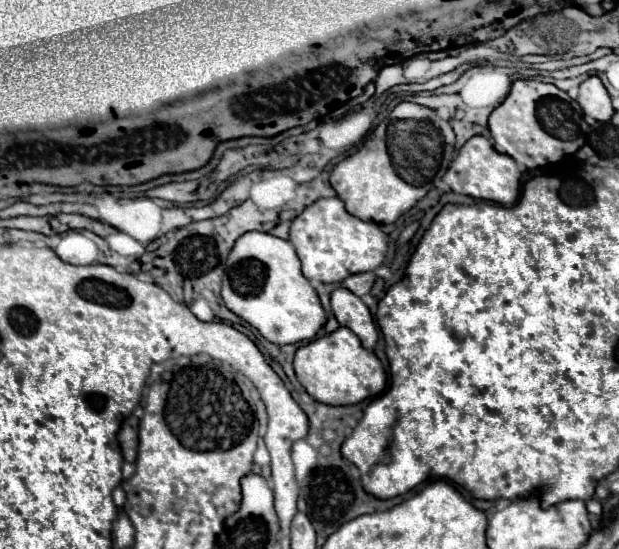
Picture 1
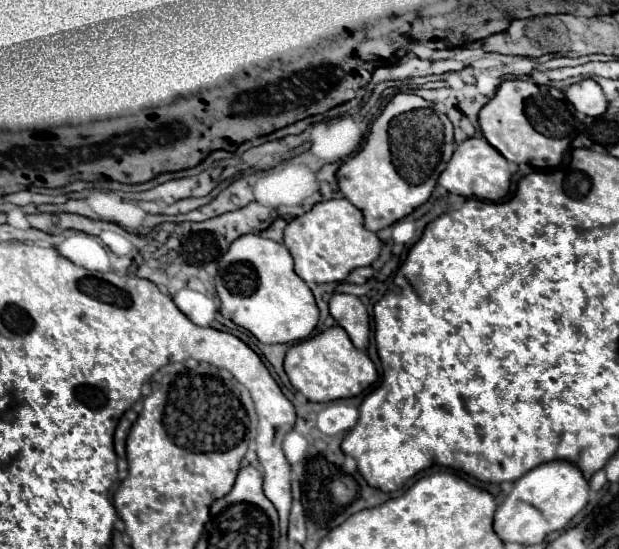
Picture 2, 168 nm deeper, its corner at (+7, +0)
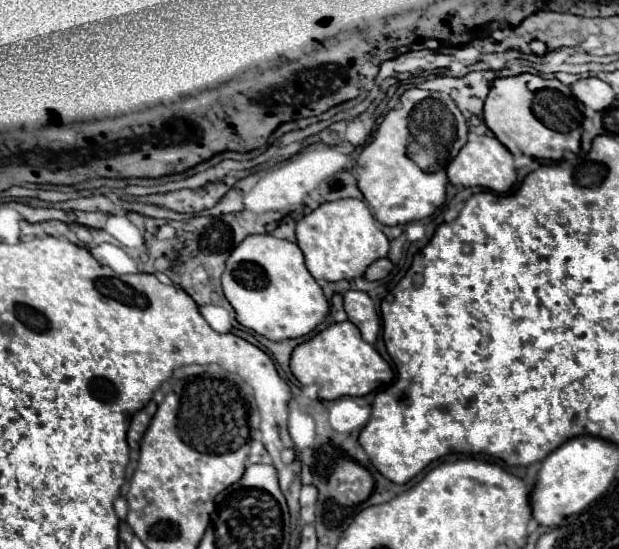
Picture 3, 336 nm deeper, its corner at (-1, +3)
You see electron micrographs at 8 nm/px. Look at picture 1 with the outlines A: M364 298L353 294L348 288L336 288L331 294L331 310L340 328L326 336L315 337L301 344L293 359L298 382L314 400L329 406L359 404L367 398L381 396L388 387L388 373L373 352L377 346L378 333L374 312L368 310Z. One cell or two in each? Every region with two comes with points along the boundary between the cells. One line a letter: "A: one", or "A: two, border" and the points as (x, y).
A: two, border (340, 326), (344, 325), (347, 327), (357, 337), (363, 347), (372, 351)

